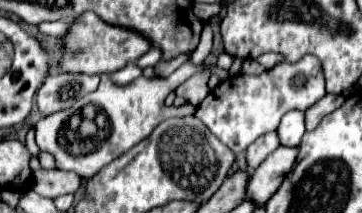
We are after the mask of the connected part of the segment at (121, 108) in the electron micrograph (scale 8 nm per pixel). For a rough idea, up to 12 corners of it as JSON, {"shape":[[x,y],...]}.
{"shape":[[206,65],[116,85],[36,123],[36,145],[82,179],[192,115],[164,99]]}

